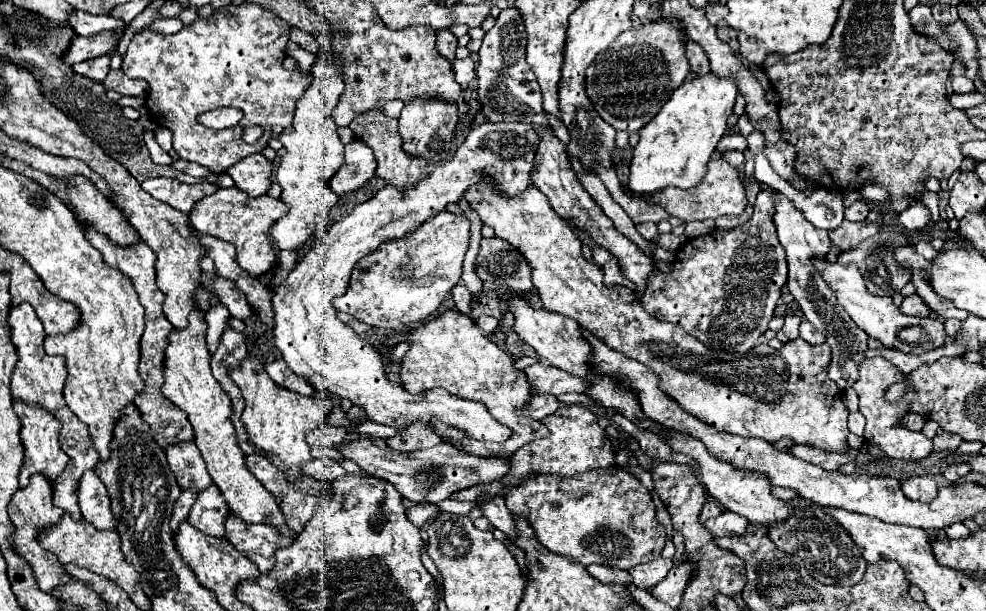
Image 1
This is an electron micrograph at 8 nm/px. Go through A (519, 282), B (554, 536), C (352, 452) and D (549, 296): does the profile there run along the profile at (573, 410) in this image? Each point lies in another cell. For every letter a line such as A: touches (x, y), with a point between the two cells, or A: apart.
A: apart
B: touches (576, 473)
C: touches (510, 471)
D: apart

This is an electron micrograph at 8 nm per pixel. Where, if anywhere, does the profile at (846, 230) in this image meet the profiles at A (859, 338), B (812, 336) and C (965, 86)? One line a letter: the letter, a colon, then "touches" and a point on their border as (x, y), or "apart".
A: touches (829, 238)
B: apart
C: apart

